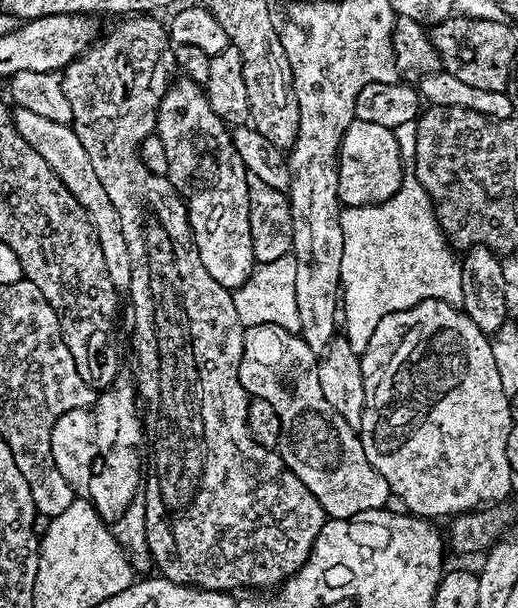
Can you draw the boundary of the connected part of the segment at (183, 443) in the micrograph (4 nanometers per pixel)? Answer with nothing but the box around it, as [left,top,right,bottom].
[61,16,327,592]

